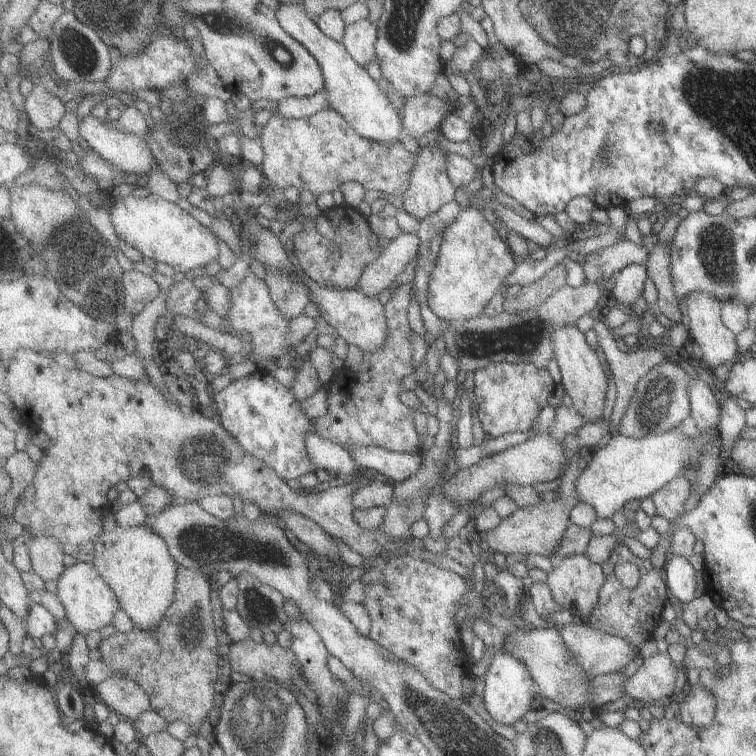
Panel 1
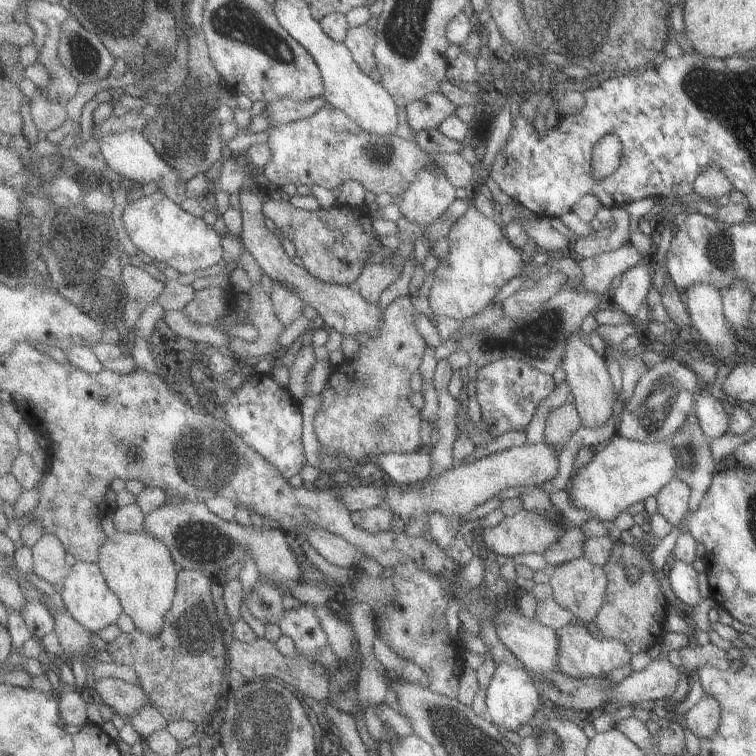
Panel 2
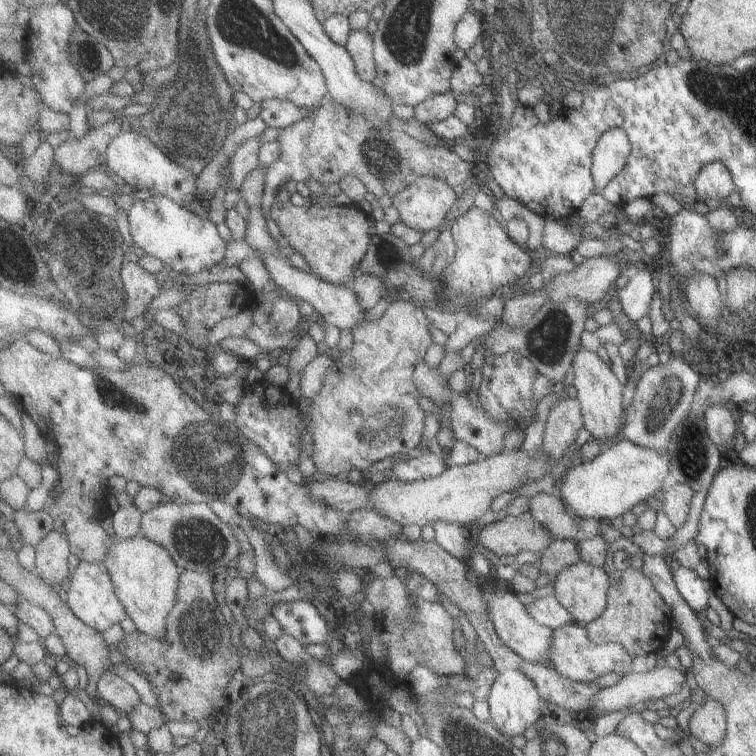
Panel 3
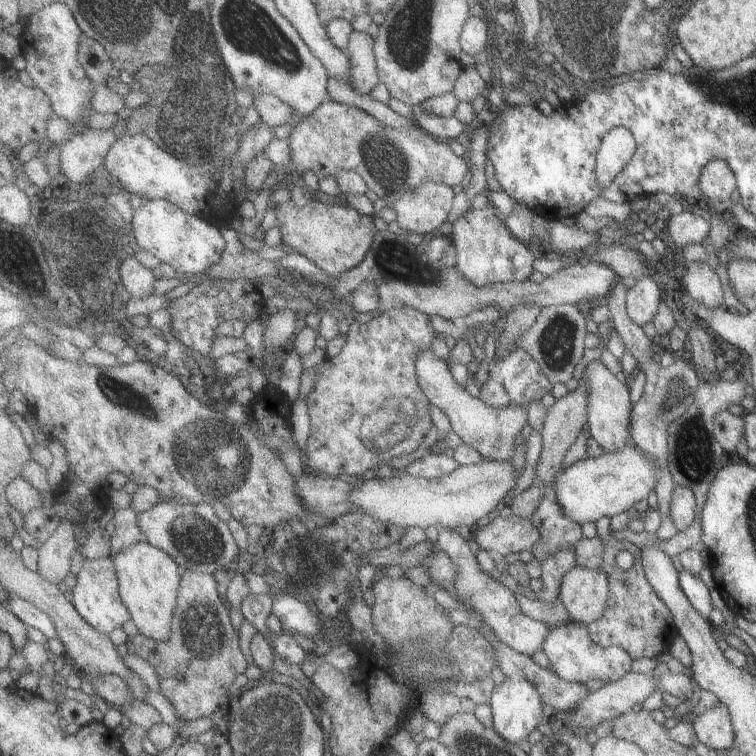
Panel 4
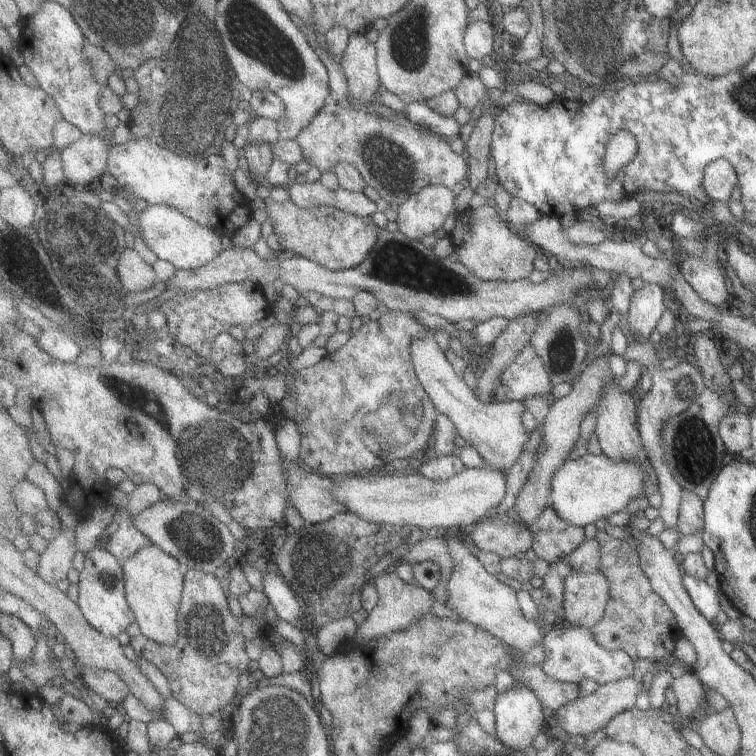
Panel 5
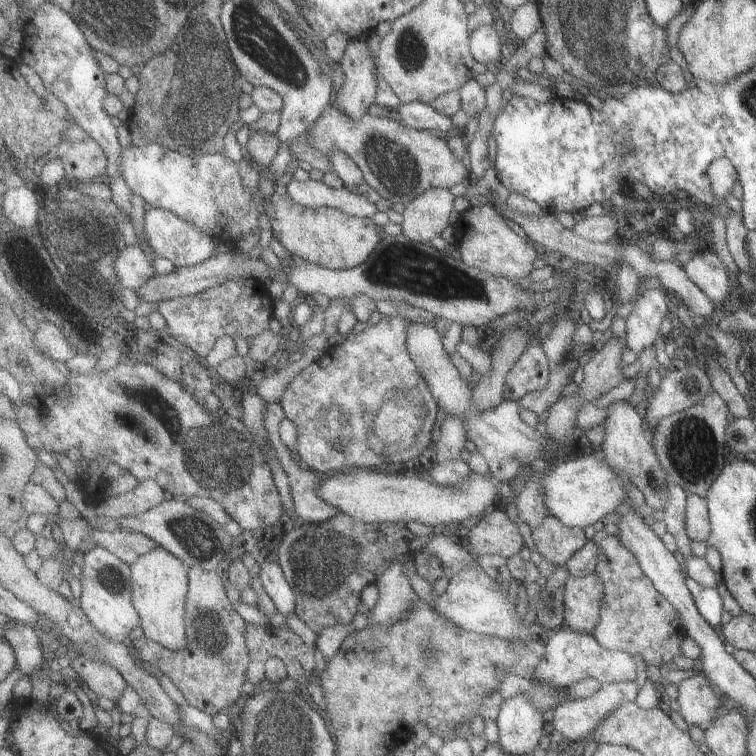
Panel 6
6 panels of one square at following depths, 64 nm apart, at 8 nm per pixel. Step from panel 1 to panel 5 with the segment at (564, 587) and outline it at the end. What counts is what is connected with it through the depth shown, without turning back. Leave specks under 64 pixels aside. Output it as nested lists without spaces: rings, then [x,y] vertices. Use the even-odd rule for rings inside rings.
[[[575,570],[565,578],[565,622],[591,630],[599,620],[607,618],[609,600],[611,582],[601,570]]]

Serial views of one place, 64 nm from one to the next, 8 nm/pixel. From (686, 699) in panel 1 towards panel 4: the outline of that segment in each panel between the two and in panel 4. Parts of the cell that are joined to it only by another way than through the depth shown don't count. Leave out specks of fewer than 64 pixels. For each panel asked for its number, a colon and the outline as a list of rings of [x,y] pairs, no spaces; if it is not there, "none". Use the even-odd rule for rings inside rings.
2: [[[703,694],[685,714],[685,726],[695,736],[701,738],[713,736],[719,728],[719,722],[721,722],[721,702],[717,702],[711,694]]]
3: [[[707,696],[703,704],[697,706],[689,716],[689,732],[705,746],[719,744],[727,736],[727,720],[723,704]]]
4: [[[717,702],[713,708],[701,712],[693,722],[695,742],[711,750],[725,750],[731,746],[731,726],[727,706]]]

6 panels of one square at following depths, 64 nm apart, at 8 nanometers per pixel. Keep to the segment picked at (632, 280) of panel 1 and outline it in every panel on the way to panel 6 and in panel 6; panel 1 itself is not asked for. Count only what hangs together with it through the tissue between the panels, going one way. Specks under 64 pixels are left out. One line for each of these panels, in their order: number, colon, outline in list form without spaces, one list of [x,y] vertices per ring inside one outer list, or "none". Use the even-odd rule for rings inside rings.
2: [[[649,262],[641,266],[631,266],[619,276],[619,286],[609,294],[609,300],[615,300],[615,306],[619,306],[627,316],[635,318],[641,304],[647,300],[653,278],[655,276]]]
3: [[[639,264],[629,274],[629,282],[621,290],[615,290],[613,294],[617,296],[627,318],[633,324],[637,324],[637,320],[641,320],[645,314],[649,314],[655,292],[657,292],[657,286],[655,286],[655,278],[651,276],[649,266]]]
4: [[[637,276],[635,284],[625,294],[629,318],[639,326],[651,322],[653,316],[657,314],[661,298],[663,298],[663,292],[651,276]]]
5: [[[647,282],[643,284],[633,296],[631,296],[631,306],[629,306],[629,322],[631,328],[641,334],[649,336],[657,322],[661,320],[665,312],[665,292],[661,286]]]
6: [[[649,288],[639,292],[631,306],[631,314],[627,318],[627,342],[635,352],[643,352],[653,348],[659,326],[667,318],[667,292],[661,288]]]

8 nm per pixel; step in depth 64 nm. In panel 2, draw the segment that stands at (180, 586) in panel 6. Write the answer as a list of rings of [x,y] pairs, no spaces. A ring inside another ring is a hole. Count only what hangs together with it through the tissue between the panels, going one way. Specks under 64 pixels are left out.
[[[117,530],[99,546],[97,566],[103,572],[103,578],[107,578],[107,584],[115,596],[123,602],[123,610],[133,620],[137,630],[153,636],[159,634],[167,622],[167,612],[171,612],[171,606],[175,604],[179,576],[185,570],[179,566],[179,562],[175,562],[169,546],[157,536],[151,536],[147,530]]]

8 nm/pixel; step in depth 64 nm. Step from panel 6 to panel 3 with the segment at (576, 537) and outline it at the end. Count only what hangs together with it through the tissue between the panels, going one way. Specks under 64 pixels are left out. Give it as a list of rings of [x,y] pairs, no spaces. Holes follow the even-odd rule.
[[[537,492],[533,498],[529,498],[529,512],[545,524],[545,528],[553,534],[553,540],[563,540],[563,538],[575,538],[579,536],[579,526],[581,520],[571,518],[561,504],[559,494],[545,494]]]

